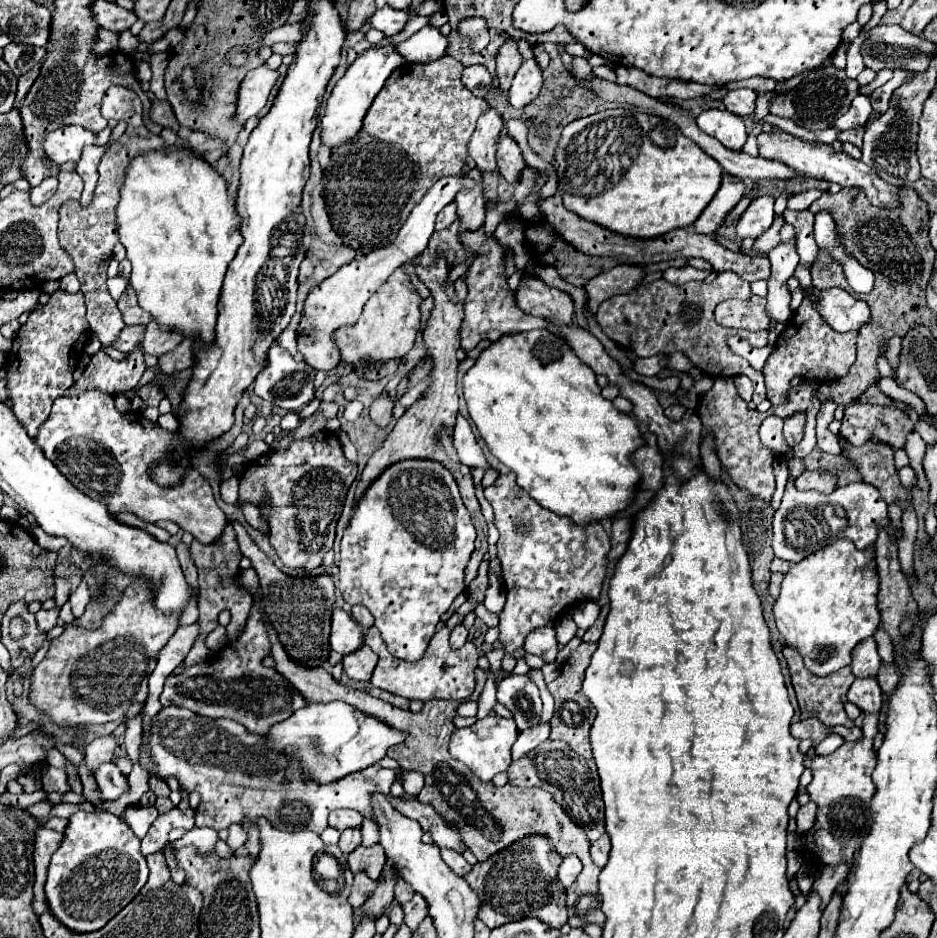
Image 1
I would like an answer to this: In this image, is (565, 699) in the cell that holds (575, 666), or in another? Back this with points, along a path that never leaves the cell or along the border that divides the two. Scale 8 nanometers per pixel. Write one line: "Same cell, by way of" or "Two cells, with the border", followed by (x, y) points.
Same cell, by way of (568, 683)

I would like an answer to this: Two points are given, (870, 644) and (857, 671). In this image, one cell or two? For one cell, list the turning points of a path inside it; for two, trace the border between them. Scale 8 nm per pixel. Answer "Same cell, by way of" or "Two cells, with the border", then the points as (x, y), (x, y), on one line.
Same cell, by way of (857, 658)

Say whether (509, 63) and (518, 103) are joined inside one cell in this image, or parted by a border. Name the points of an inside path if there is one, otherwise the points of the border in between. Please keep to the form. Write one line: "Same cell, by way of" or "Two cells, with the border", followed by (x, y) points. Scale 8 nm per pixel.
Two cells, with the border (508, 94), (510, 87), (512, 86), (514, 77), (518, 74), (518, 71), (520, 70), (520, 67), (522, 66), (522, 63), (525, 60)

